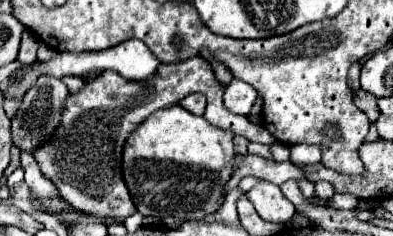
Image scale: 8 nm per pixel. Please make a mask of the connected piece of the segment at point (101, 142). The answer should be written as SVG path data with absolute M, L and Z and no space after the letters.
M196 56L172 66L160 64L156 78L148 82L126 82L114 72L100 74L98 78L86 82L78 94L70 94L62 110L62 124L56 128L48 146L42 146L34 152L34 158L38 160L42 174L58 186L62 198L68 200L76 210L126 220L136 212L120 172L122 146L128 134L152 112L174 106L192 92L202 92L208 98L204 116L210 124L240 134L250 142L276 142L262 126L252 124L246 116L238 116L226 110L222 104L224 86L216 82L210 64L202 56Z

